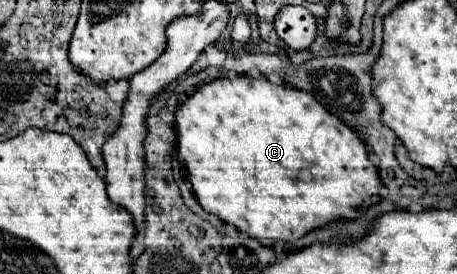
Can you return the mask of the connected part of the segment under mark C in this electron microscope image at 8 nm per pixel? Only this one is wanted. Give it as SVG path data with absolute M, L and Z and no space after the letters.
M237 76L233 80L229 78L217 78L213 82L207 82L203 86L199 86L175 112L175 130L177 130L177 160L187 168L189 174L189 182L193 184L193 190L197 188L197 200L203 206L205 212L215 214L219 220L233 224L237 230L241 230L243 234L249 234L251 238L263 240L263 238L271 238L271 240L297 240L303 234L307 234L309 230L321 228L327 222L343 216L343 218L355 218L355 208L359 206L369 206L373 204L373 200L379 194L379 176L377 176L377 168L375 164L367 158L367 150L365 144L359 140L359 136L345 126L337 116L333 116L331 112L327 112L309 92L303 90L295 90L291 86L279 86L279 84L271 84L267 78L249 78L249 76Z

